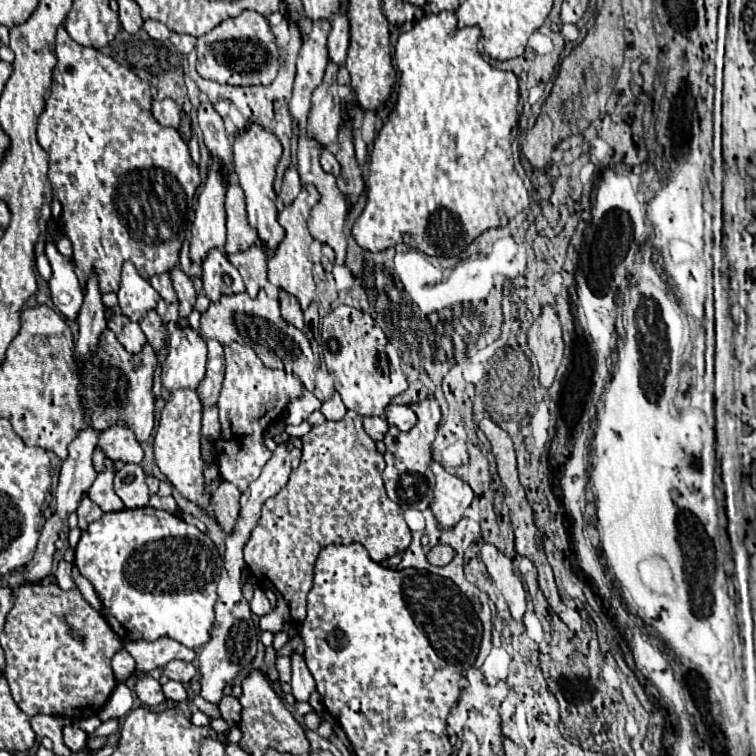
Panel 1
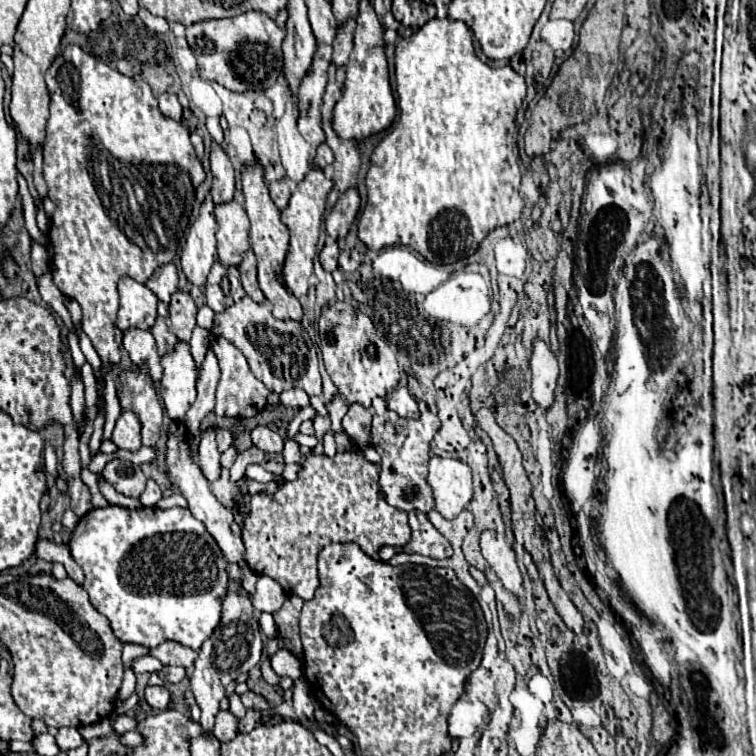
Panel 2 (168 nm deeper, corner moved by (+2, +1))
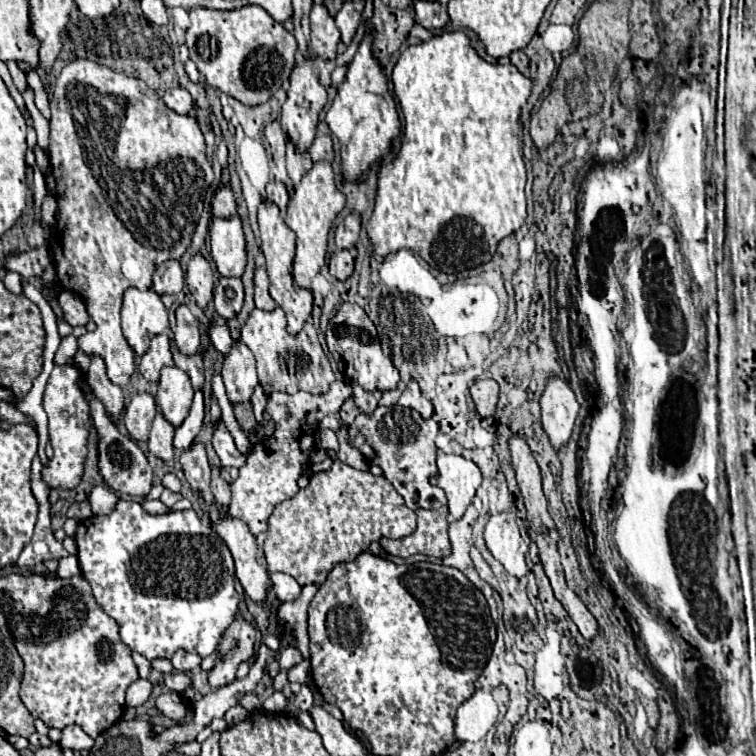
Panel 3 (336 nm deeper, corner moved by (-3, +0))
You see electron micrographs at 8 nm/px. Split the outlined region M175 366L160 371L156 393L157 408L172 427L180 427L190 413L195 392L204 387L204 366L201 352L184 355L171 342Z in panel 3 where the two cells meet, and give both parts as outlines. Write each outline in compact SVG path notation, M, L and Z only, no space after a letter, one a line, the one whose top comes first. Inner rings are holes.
M171 342L172 356L175 361L175 366L185 371L186 375L189 376L190 384L195 392L201 391L204 387L204 366L203 357L201 357L201 352L196 353L196 355L184 355L178 351L176 344Z
M176 366L164 367L157 384L158 411L172 427L180 427L190 413L195 395L189 376Z

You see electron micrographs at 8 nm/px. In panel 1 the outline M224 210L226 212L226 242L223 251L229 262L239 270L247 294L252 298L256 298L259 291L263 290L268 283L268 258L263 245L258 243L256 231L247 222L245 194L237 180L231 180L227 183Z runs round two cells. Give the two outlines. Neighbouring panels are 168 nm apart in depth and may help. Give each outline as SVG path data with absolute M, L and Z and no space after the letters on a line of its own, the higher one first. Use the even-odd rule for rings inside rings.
M237 180L227 183L227 193L224 201L226 212L226 255L239 251L247 251L258 243L256 231L247 222L245 194Z
M256 243L247 251L227 255L227 259L239 270L247 294L256 298L268 283L268 258L263 245Z

